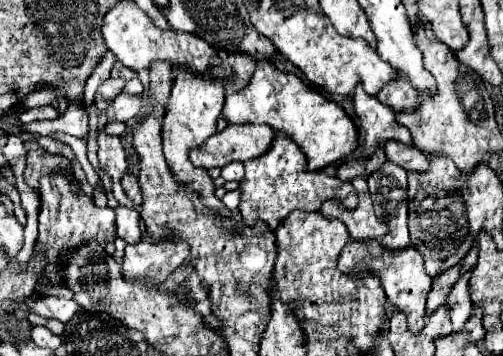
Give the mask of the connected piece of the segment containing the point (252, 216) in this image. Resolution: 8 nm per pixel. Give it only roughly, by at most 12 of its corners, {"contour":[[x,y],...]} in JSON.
{"contour":[[282,133],[246,161],[240,215],[272,231],[326,199],[356,209],[352,183],[306,171]]}

